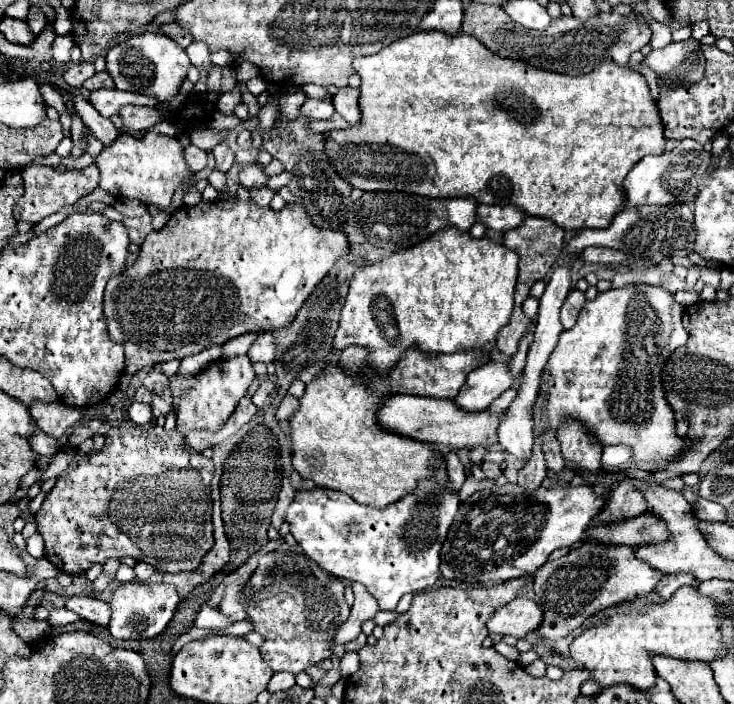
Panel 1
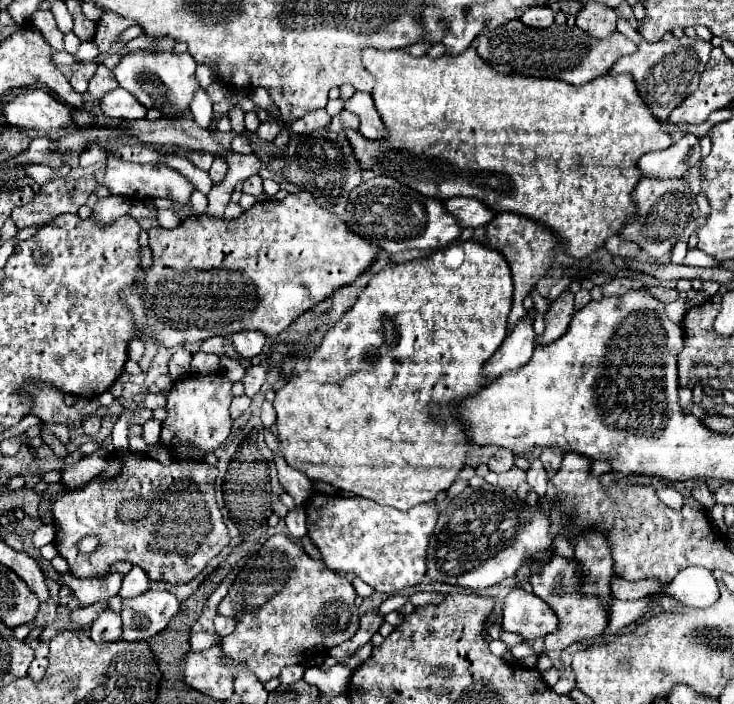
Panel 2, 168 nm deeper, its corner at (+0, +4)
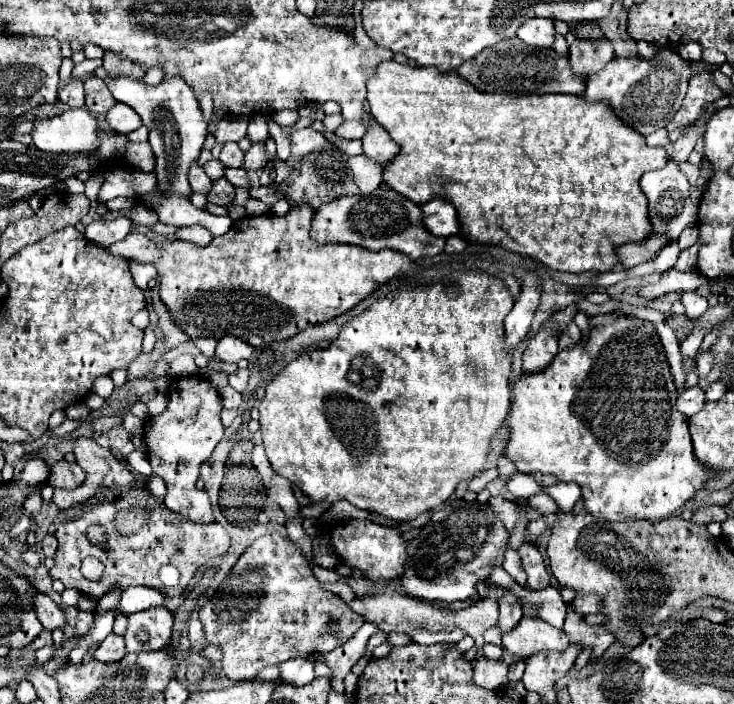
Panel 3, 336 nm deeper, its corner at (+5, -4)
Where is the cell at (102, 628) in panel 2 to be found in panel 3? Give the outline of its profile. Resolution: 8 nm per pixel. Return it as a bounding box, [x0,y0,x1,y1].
[94,634,126,662]

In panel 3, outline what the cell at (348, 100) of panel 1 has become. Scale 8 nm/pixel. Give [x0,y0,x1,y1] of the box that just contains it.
[362,110,400,164]

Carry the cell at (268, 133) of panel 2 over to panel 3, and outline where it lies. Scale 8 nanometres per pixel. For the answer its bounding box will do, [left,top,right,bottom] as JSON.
[244,142,268,170]

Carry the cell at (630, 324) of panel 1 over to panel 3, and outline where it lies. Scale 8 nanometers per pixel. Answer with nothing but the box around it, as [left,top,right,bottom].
[504,316,718,522]

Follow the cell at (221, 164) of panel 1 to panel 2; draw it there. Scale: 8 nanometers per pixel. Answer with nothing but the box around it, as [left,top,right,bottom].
[209,156,227,184]

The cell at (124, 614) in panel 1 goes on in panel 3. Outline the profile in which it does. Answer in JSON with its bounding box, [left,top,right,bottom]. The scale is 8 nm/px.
[124,608,172,652]

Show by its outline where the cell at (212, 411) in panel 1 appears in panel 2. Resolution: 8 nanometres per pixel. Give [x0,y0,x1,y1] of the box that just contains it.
[161,374,233,462]

